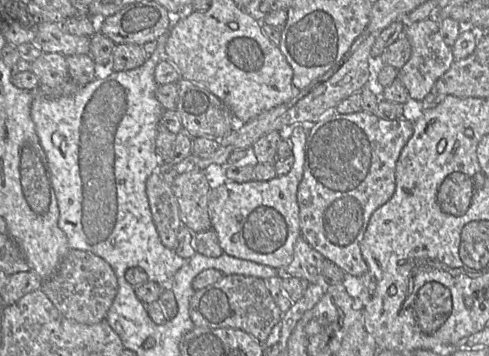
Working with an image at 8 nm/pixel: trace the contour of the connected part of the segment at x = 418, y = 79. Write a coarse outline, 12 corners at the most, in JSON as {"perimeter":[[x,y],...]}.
{"perimeter":[[440,21],[407,23],[397,77],[422,101],[454,62]]}

